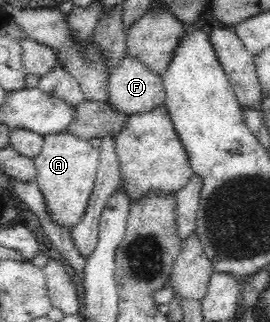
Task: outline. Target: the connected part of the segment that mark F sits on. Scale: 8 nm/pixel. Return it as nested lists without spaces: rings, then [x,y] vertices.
[[[129,53],[109,74],[108,92],[107,101],[123,114],[141,113],[161,106],[166,95],[162,74]]]

